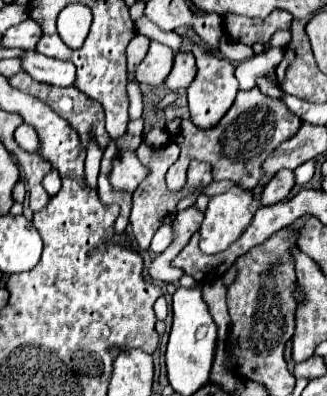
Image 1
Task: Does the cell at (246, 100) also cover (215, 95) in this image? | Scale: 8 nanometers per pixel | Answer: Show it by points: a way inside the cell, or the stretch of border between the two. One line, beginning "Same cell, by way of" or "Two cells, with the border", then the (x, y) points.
Two cells, with the border (190, 118), (201, 129), (207, 130), (215, 127), (233, 106), (237, 93), (240, 90)

